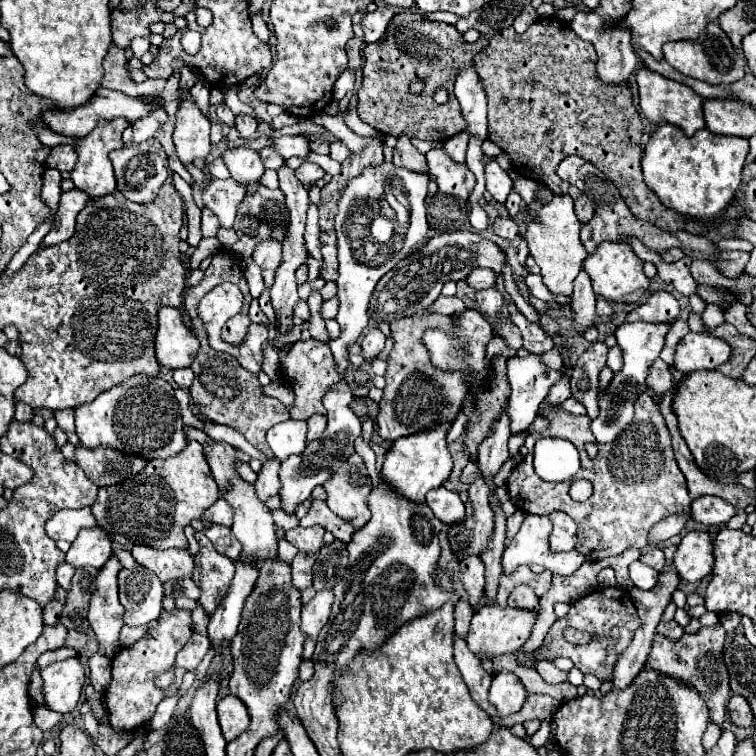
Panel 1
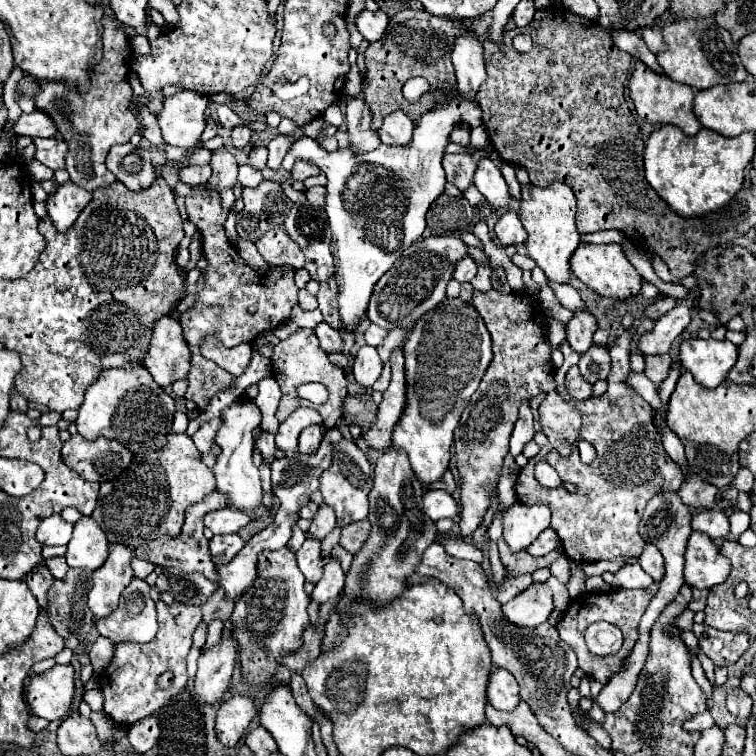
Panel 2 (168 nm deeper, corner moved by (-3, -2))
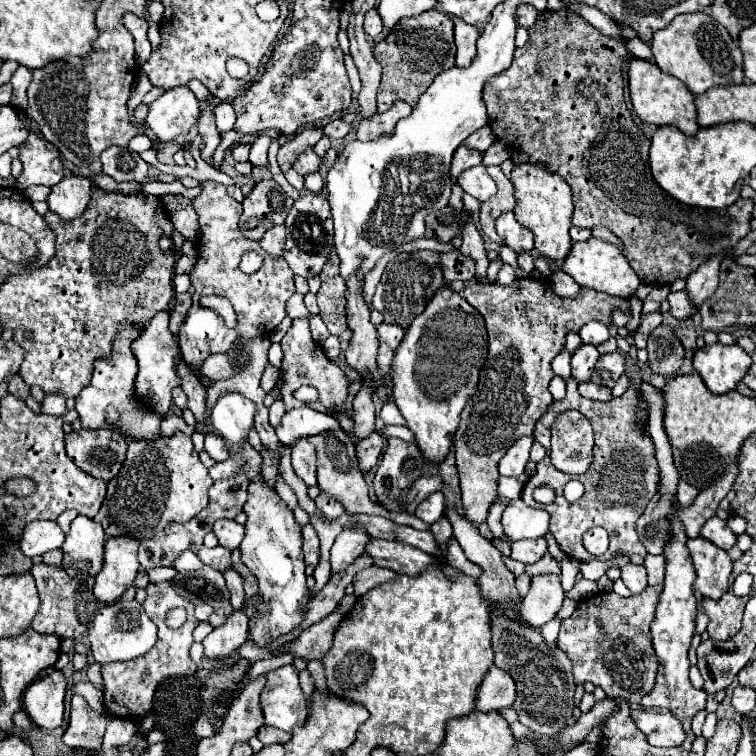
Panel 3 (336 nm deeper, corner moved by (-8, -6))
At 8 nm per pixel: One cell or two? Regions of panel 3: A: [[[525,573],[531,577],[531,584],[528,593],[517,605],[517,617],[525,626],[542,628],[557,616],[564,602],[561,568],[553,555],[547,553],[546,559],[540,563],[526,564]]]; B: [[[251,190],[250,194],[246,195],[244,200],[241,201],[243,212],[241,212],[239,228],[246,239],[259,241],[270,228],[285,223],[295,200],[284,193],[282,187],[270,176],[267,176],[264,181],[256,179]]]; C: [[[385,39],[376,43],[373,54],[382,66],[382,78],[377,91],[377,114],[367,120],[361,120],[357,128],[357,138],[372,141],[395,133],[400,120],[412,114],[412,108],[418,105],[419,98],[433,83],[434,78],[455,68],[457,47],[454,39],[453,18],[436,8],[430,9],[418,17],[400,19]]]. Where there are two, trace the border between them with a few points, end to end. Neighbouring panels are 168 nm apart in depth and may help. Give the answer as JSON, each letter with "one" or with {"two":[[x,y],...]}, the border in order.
{"A":{"two":[[559,576],[553,573],[545,573],[536,574],[531,577]]},"B":"one","C":{"two":[[412,107],[403,100],[396,100],[385,111],[377,113]]}}

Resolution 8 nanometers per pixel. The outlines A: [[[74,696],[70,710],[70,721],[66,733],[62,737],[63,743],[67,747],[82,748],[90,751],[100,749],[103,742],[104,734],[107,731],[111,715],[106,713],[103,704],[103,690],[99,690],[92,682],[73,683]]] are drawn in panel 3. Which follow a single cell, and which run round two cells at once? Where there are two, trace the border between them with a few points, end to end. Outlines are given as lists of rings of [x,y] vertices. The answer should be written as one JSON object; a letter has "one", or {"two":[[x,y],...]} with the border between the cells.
{"A":{"two":[[74,694],[79,694],[92,709],[103,710]]}}

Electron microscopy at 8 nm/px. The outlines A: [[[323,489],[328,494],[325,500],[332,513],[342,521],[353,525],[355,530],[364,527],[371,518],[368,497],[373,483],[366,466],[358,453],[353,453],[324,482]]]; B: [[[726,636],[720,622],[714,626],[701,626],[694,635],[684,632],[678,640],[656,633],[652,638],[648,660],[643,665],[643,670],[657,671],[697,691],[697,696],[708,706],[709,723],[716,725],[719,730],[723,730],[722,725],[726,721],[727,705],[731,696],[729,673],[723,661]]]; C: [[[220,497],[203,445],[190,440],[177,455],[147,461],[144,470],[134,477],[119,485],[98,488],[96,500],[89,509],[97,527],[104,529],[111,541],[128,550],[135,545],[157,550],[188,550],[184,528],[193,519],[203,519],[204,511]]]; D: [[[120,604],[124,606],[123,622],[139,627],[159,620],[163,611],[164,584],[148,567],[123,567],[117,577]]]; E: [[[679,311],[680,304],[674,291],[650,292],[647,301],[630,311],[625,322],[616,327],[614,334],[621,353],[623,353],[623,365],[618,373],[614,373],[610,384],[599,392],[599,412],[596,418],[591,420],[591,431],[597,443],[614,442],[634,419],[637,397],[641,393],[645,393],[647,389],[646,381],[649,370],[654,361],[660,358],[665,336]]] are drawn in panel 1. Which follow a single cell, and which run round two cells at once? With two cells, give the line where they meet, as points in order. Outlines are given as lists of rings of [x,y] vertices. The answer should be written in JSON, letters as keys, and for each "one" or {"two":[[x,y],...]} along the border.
{"A":"one","B":"one","C":"one","D":"one","E":{"two":[[625,322],[645,321],[654,323],[667,322],[669,324]]}}

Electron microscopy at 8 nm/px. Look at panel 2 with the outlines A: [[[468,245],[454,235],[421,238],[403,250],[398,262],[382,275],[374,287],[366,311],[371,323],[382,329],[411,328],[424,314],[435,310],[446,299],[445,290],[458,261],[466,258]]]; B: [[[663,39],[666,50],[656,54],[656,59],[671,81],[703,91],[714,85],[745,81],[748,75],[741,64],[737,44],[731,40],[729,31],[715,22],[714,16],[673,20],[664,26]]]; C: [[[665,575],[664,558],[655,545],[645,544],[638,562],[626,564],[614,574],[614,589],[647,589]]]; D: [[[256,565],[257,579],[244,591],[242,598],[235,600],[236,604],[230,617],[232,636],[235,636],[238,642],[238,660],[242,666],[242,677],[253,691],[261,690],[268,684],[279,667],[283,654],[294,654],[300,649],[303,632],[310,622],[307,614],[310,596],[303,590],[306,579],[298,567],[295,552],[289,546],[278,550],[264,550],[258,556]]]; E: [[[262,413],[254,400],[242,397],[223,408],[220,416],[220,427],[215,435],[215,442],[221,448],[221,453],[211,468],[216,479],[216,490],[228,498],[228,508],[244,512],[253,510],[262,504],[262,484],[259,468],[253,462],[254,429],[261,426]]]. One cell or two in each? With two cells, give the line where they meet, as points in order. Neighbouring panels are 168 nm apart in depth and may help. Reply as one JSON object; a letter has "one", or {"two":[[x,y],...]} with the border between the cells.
{"A":"one","B":"one","C":{"two":[[638,561],[638,564],[655,582]]},"D":"one","E":"one"}

